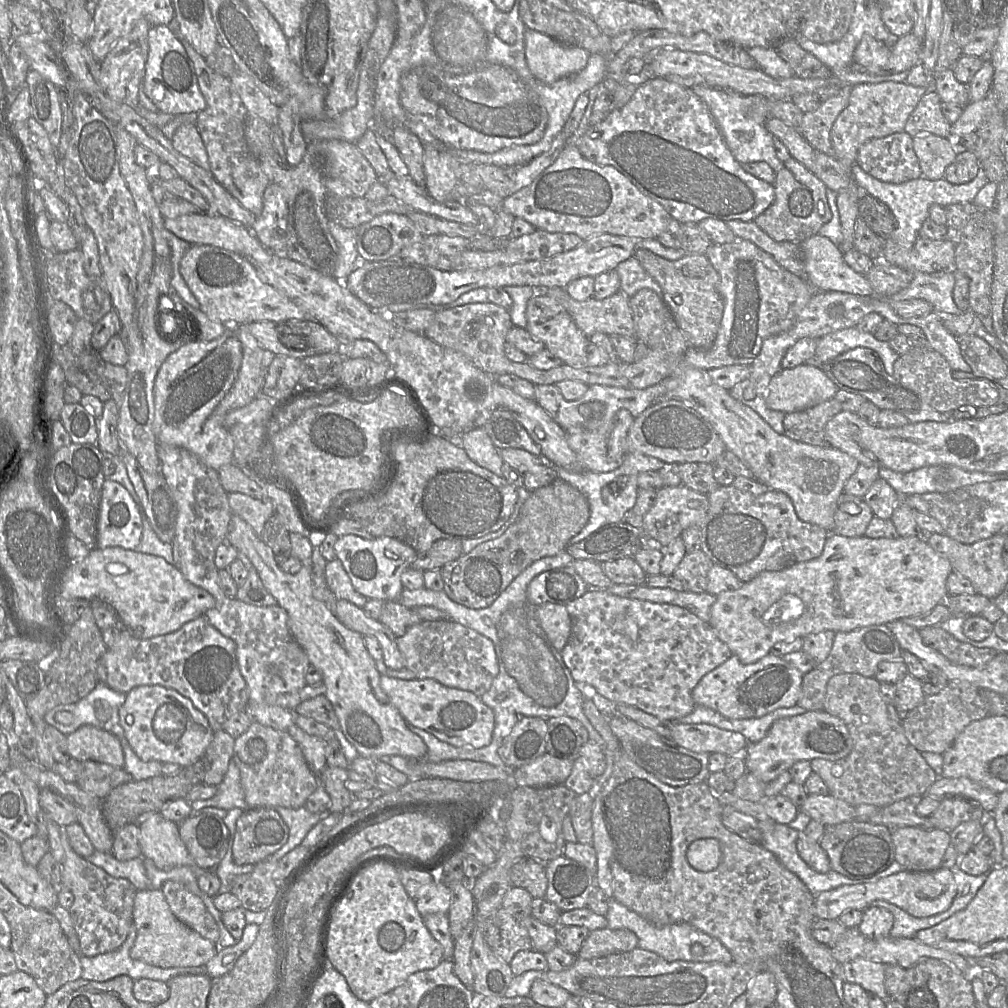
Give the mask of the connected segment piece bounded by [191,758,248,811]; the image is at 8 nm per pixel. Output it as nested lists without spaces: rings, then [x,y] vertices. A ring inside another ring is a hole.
[[[233,758],[230,760],[228,770],[217,786],[217,793],[206,800],[191,802],[192,810],[200,811],[205,807],[217,807],[225,810],[232,808],[248,809],[245,803],[244,790],[242,788],[240,771]]]

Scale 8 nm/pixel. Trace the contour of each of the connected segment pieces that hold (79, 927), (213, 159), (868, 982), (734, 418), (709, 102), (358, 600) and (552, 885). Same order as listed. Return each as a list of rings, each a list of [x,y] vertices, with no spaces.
[[[47,814],[46,824],[48,828],[49,852],[52,853],[61,866],[61,887],[70,890],[74,895],[73,904],[68,911],[80,941],[80,954],[93,957],[117,950],[126,940],[133,924],[133,904],[137,892],[136,888],[129,880],[112,877],[102,868],[95,866],[86,858],[78,855],[69,843],[66,827],[57,824]]]
[[[173,19],[168,27],[179,38],[192,61],[198,86],[203,94],[206,106],[195,116],[194,124],[201,137],[209,162],[209,171],[228,193],[245,209],[255,216],[263,209],[263,194],[270,180],[261,168],[259,161],[250,152],[244,136],[244,119],[248,113],[230,79],[210,68],[203,56],[178,32],[178,23]]]
[[[856,958],[842,964],[844,982],[860,985],[868,993],[874,993],[886,1003],[890,997],[885,989],[885,967],[880,962]]]
[[[682,364],[677,373],[666,378],[666,388],[666,399],[686,402],[711,423],[727,450],[733,452],[752,471],[754,479],[771,490],[788,495],[802,521],[816,524],[829,533],[833,532],[838,500],[844,492],[846,482],[860,465],[858,460],[837,448],[814,446],[795,441],[785,434],[778,434],[758,413],[733,398],[728,390],[714,384],[707,371]]]
[[[695,85],[691,89],[709,109],[726,146],[740,164],[765,162],[775,173],[779,172],[783,162],[777,158],[774,137],[765,127],[766,120],[770,117],[770,100],[761,95],[741,95],[705,85]]]
[[[338,558],[327,562],[325,578],[329,589],[337,600],[347,600],[360,608],[363,608],[367,603],[368,598],[354,589],[348,574]]]
[[[561,855],[545,864],[547,875],[546,899],[558,906],[561,911],[587,907],[587,899],[596,885],[596,876],[581,863]]]

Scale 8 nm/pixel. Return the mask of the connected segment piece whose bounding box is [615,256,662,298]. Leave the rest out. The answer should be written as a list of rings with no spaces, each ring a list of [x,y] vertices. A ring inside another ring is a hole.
[[[633,256],[621,262],[615,271],[620,278],[621,291],[628,298],[644,288],[653,290],[662,298],[660,285],[645,271],[636,257]]]

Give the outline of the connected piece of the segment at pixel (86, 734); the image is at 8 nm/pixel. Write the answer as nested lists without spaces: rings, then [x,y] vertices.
[[[83,725],[66,737],[72,758],[124,767],[122,746],[114,734],[93,725]]]

